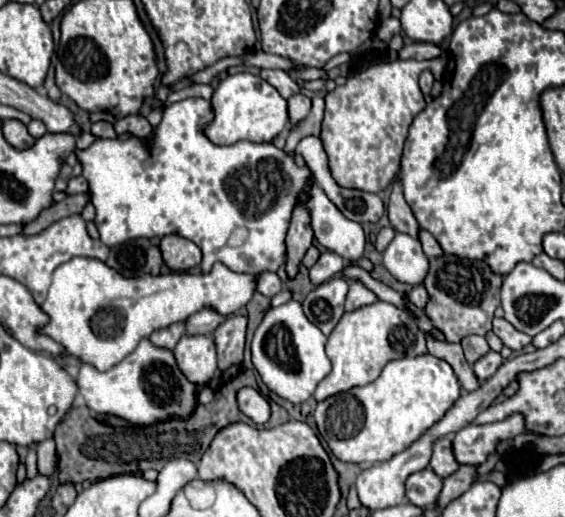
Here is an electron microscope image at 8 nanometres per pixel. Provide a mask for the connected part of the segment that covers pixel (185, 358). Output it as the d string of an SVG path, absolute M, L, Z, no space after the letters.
M182 335L174 347L182 373L196 385L206 385L216 371L216 345L210 335Z

